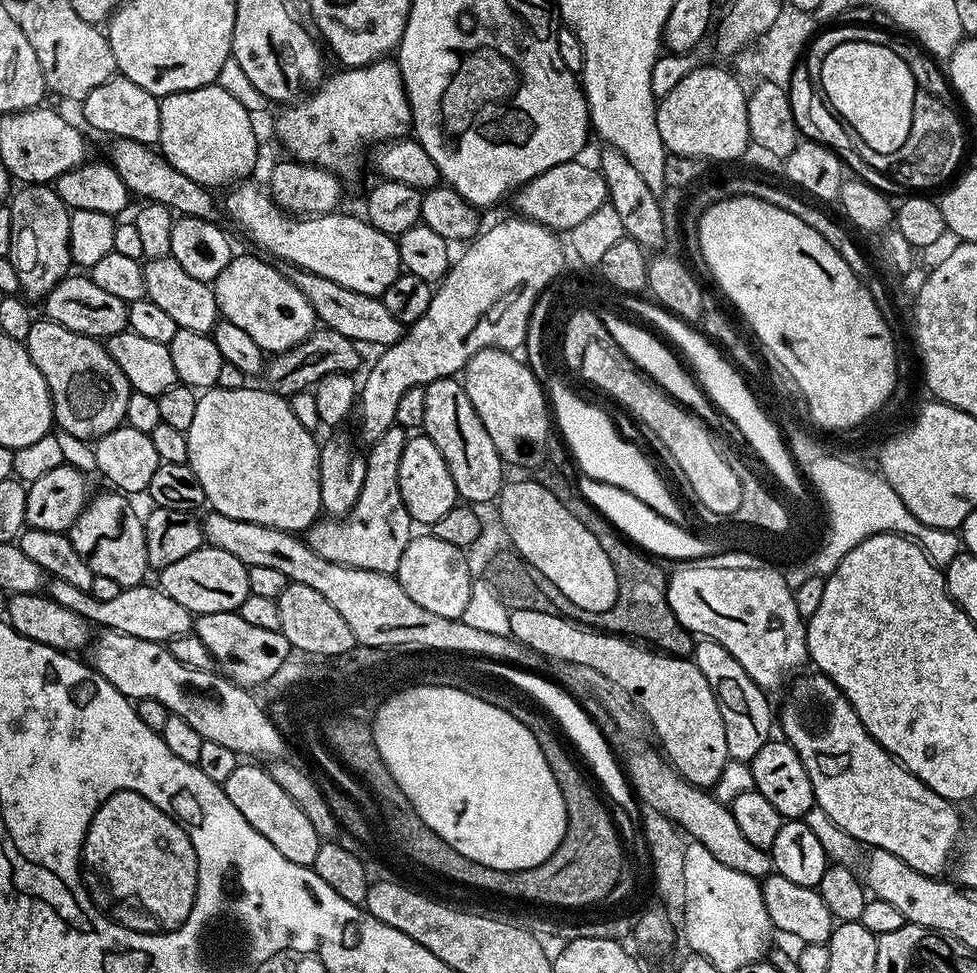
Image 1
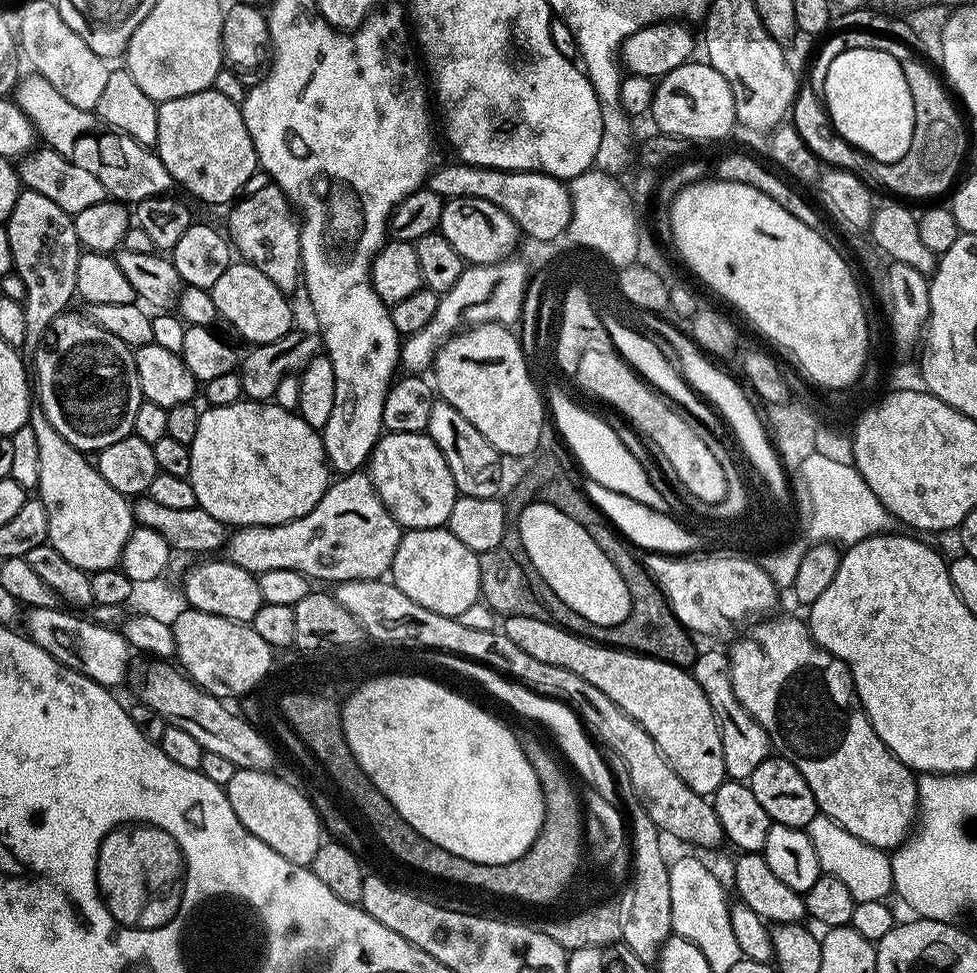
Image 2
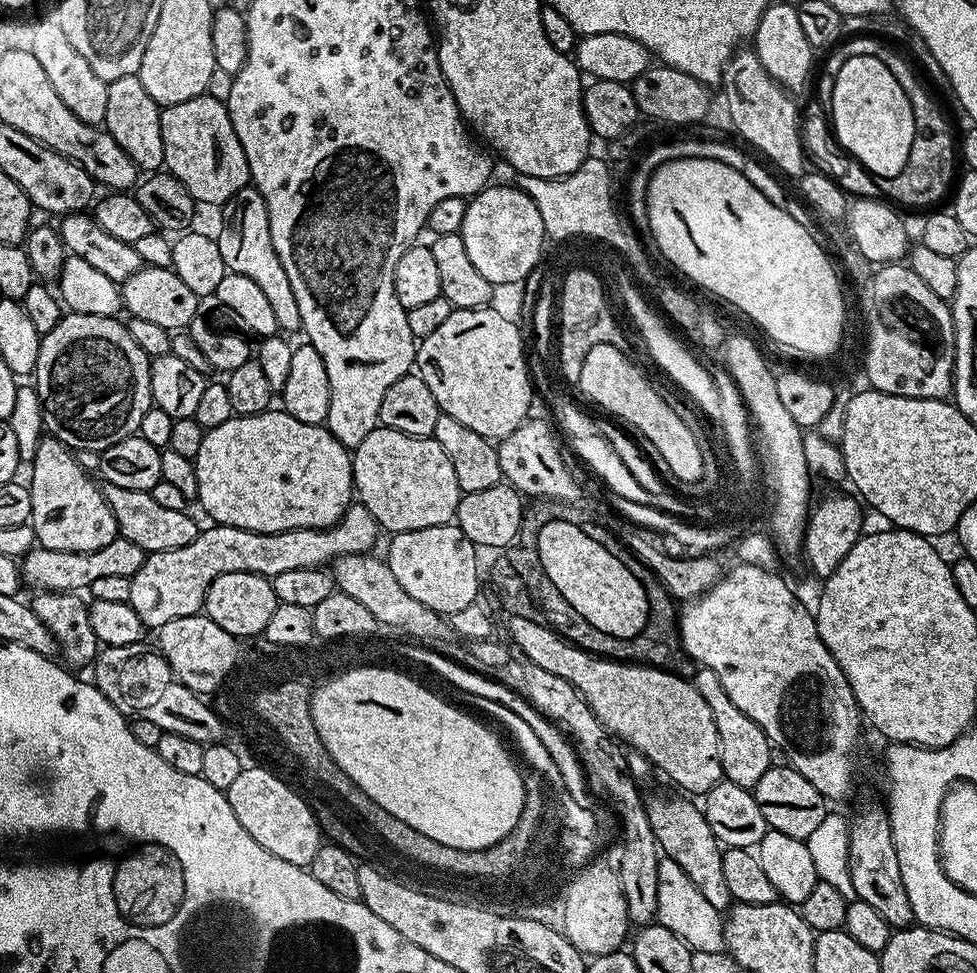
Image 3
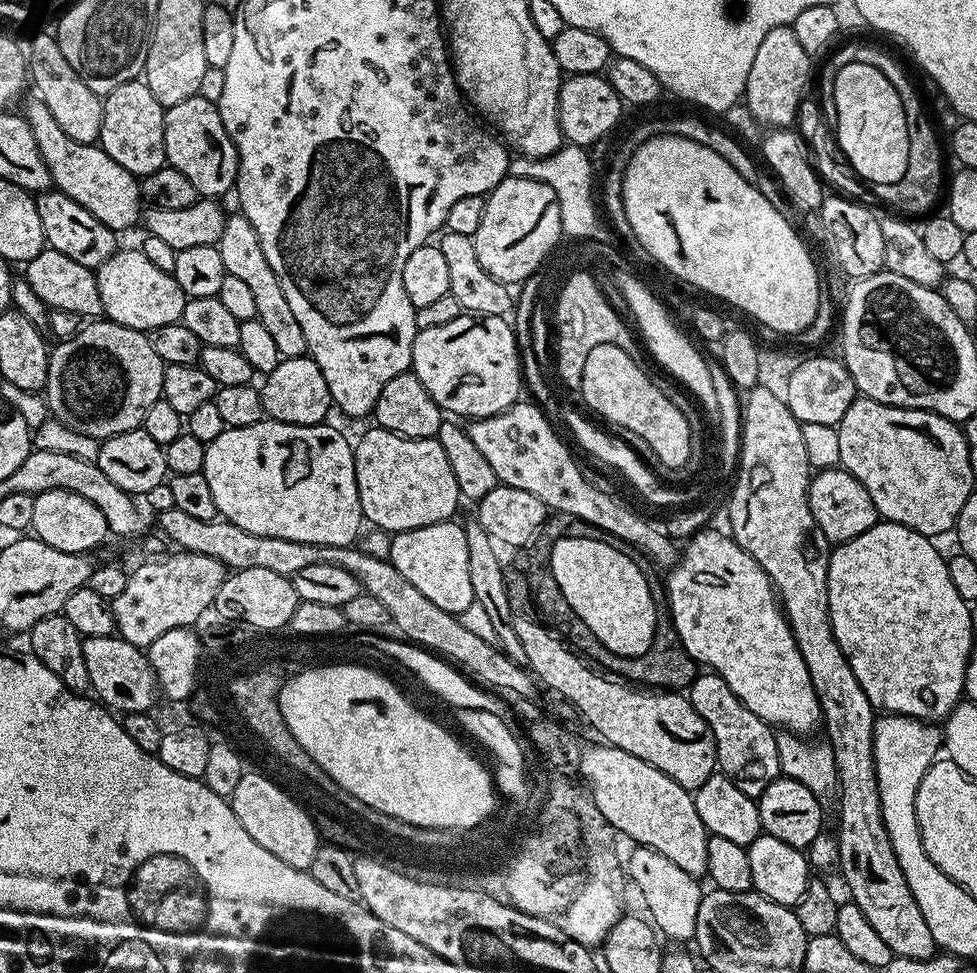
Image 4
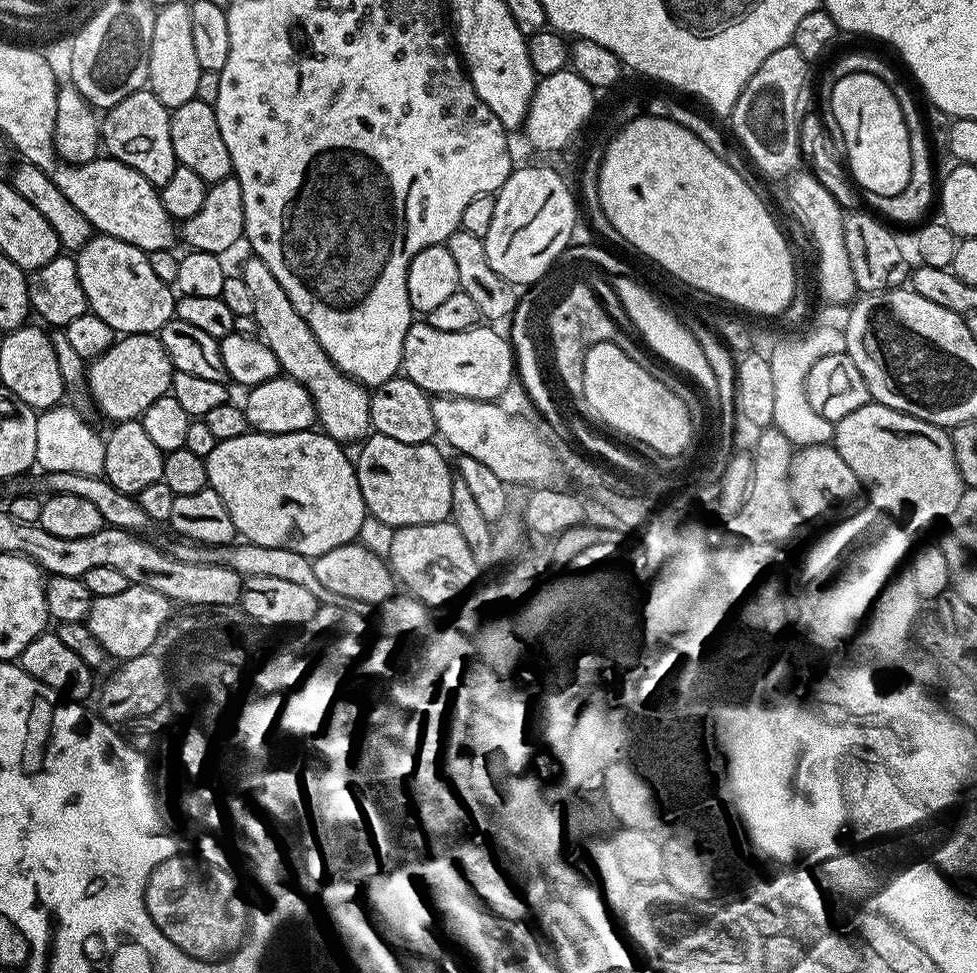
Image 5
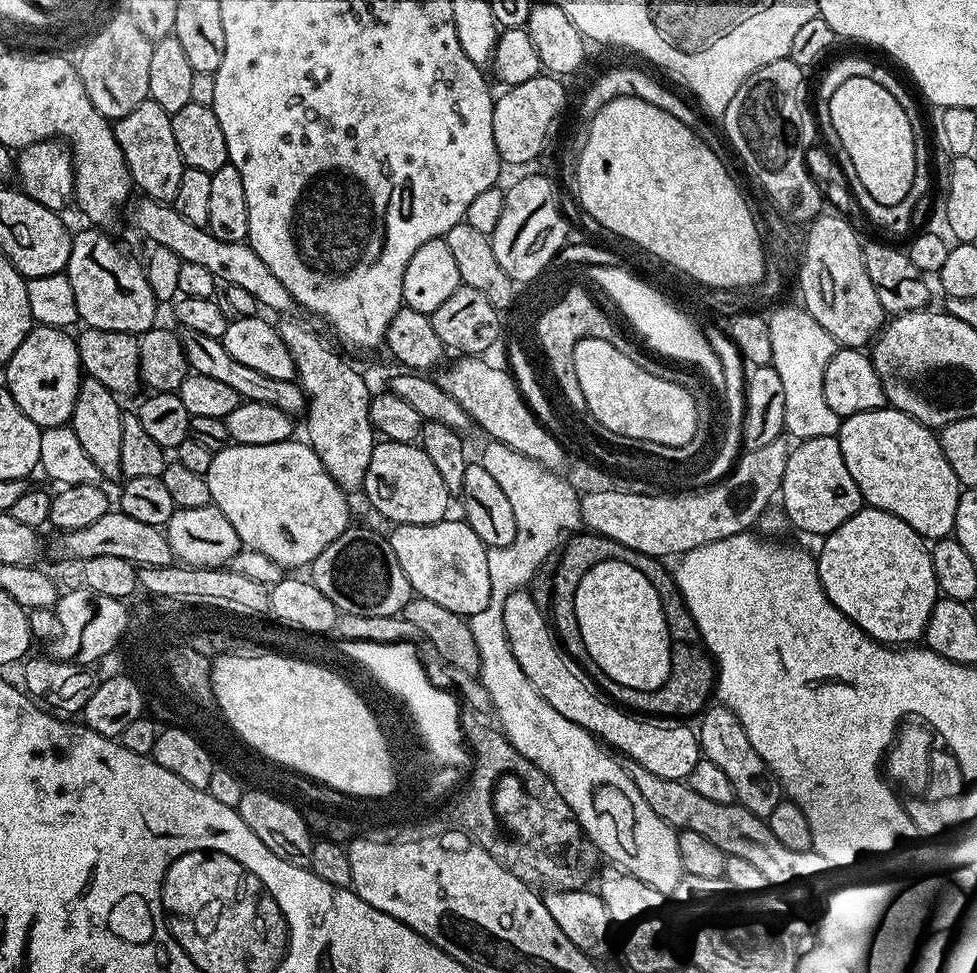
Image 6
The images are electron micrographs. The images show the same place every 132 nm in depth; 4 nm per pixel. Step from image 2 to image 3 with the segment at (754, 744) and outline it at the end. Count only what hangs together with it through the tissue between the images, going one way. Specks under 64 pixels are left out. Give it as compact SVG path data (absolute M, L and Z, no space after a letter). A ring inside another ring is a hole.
M697 667L696 675L691 677L691 682L706 698L706 706L710 706L710 714L714 714L714 726L718 726L718 742L720 743L720 761L724 771L724 779L734 782L734 786L755 789L758 778L766 774L766 770L772 767L771 752L773 743L769 740L767 734L759 728L754 721L746 718L734 702L730 702L730 694L726 694L726 689L722 687L722 682L718 674L709 668Z

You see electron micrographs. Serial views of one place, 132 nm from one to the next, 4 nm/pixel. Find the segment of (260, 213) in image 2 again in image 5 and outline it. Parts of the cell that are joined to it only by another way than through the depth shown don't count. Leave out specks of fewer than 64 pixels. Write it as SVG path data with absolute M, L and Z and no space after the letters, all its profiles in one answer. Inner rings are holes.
M254 254L249 255L244 269L239 269L238 274L246 282L254 302L251 316L256 323L255 331L259 339L270 346L270 350L274 350L274 358L278 358L281 373L306 386L316 407L319 427L330 438L345 446L351 445L351 440L363 441L369 435L372 423L368 413L369 389L356 380L351 380L322 350L322 346L318 346L318 340L314 338L310 326L298 314L298 310L294 310L290 298L286 298L286 290L278 286L278 278L270 274L270 266L266 266L266 262L262 262Z

